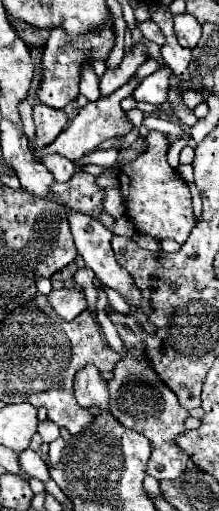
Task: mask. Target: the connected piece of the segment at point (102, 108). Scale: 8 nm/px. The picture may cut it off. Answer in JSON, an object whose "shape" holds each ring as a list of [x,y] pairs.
{"shape":[[[131,80],[131,82],[127,82],[125,86],[121,86],[119,90],[115,90],[115,94],[109,94],[107,98],[101,96],[97,102],[89,102],[85,108],[81,108],[79,114],[73,118],[71,126],[69,126],[67,130],[63,130],[63,132],[57,136],[57,140],[55,140],[53,144],[49,144],[49,146],[45,146],[45,148],[33,152],[33,156],[37,158],[37,162],[41,162],[47,154],[59,154],[59,156],[63,156],[63,158],[69,158],[71,162],[77,162],[83,154],[93,152],[103,140],[129,134],[131,128],[133,128],[133,124],[131,124],[131,120],[128,120],[126,112],[121,108],[119,102],[121,102],[123,98],[131,96],[135,88],[137,88],[137,82]]]}

